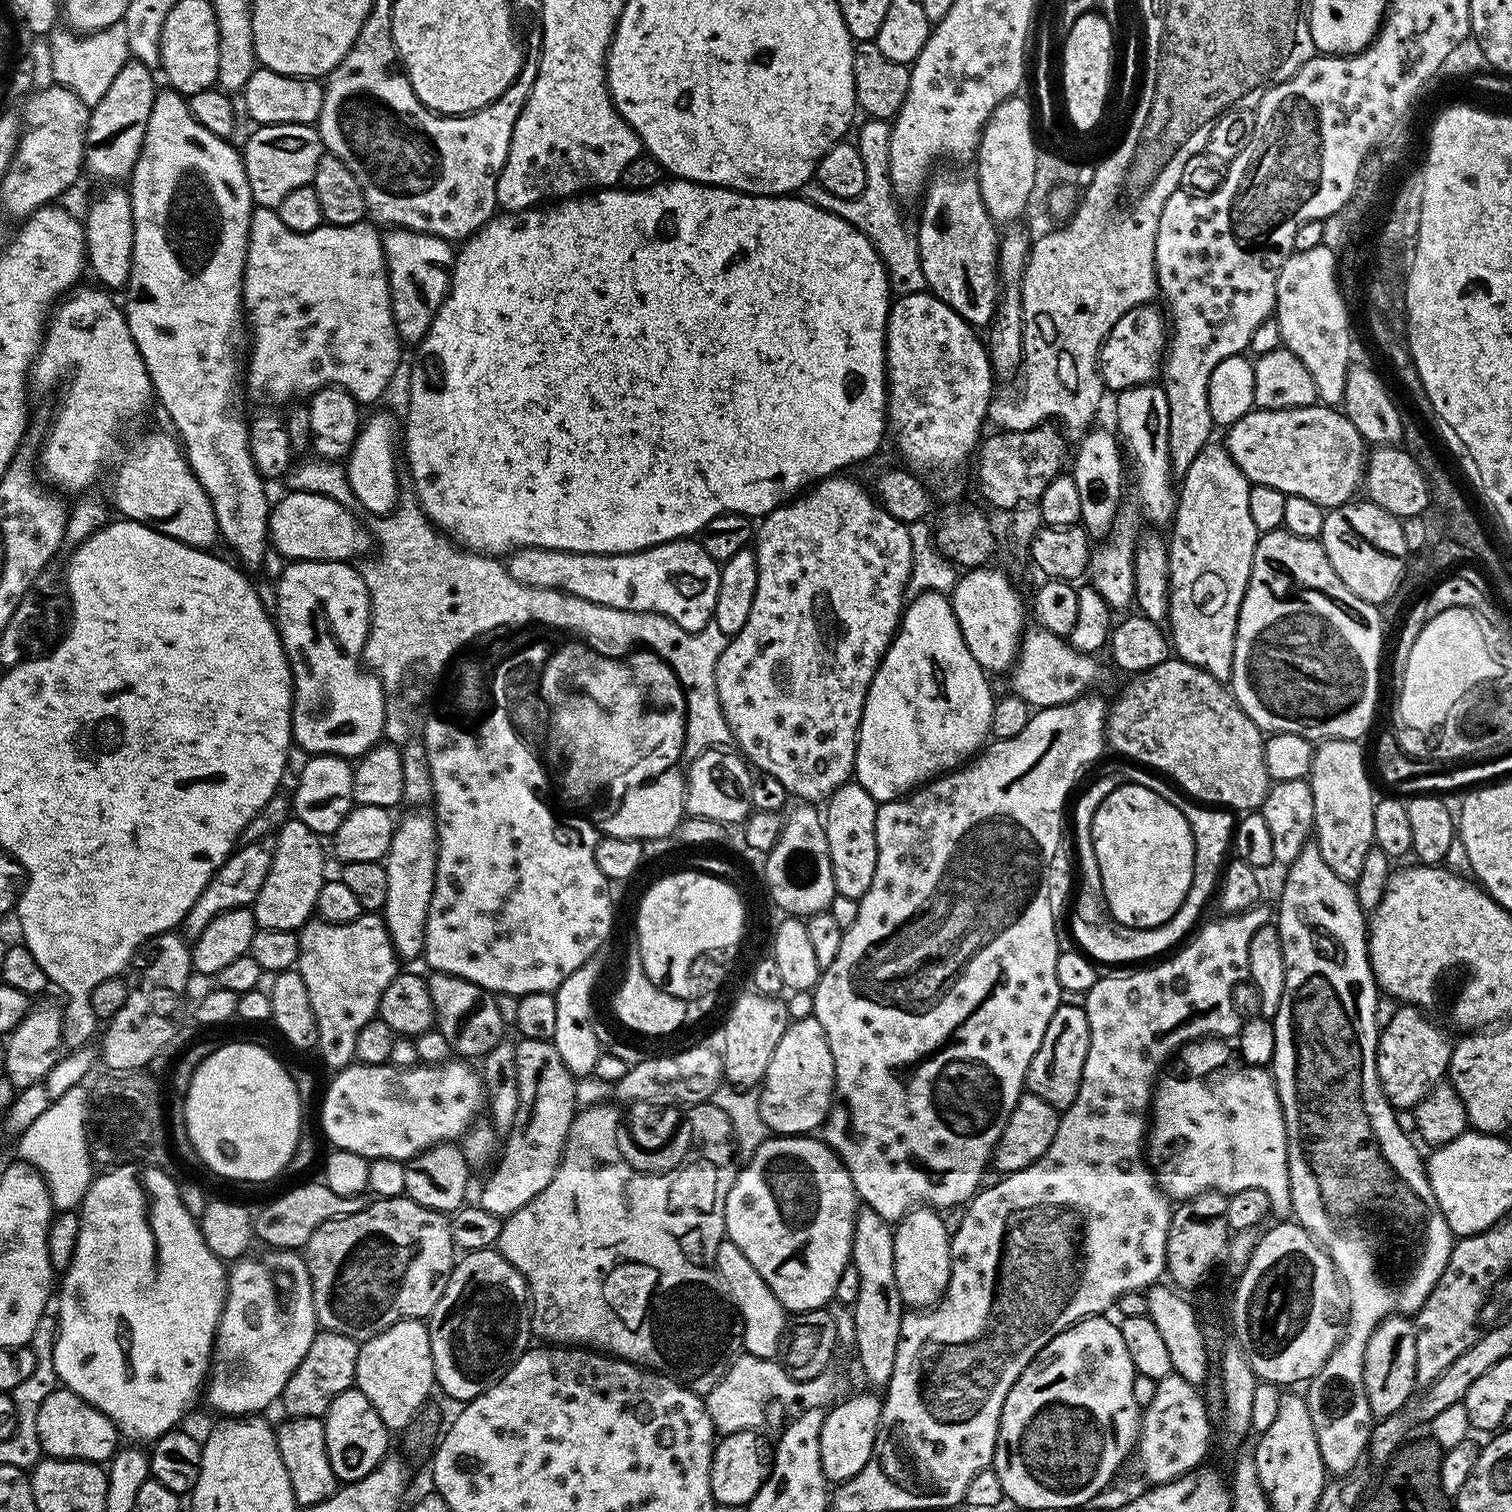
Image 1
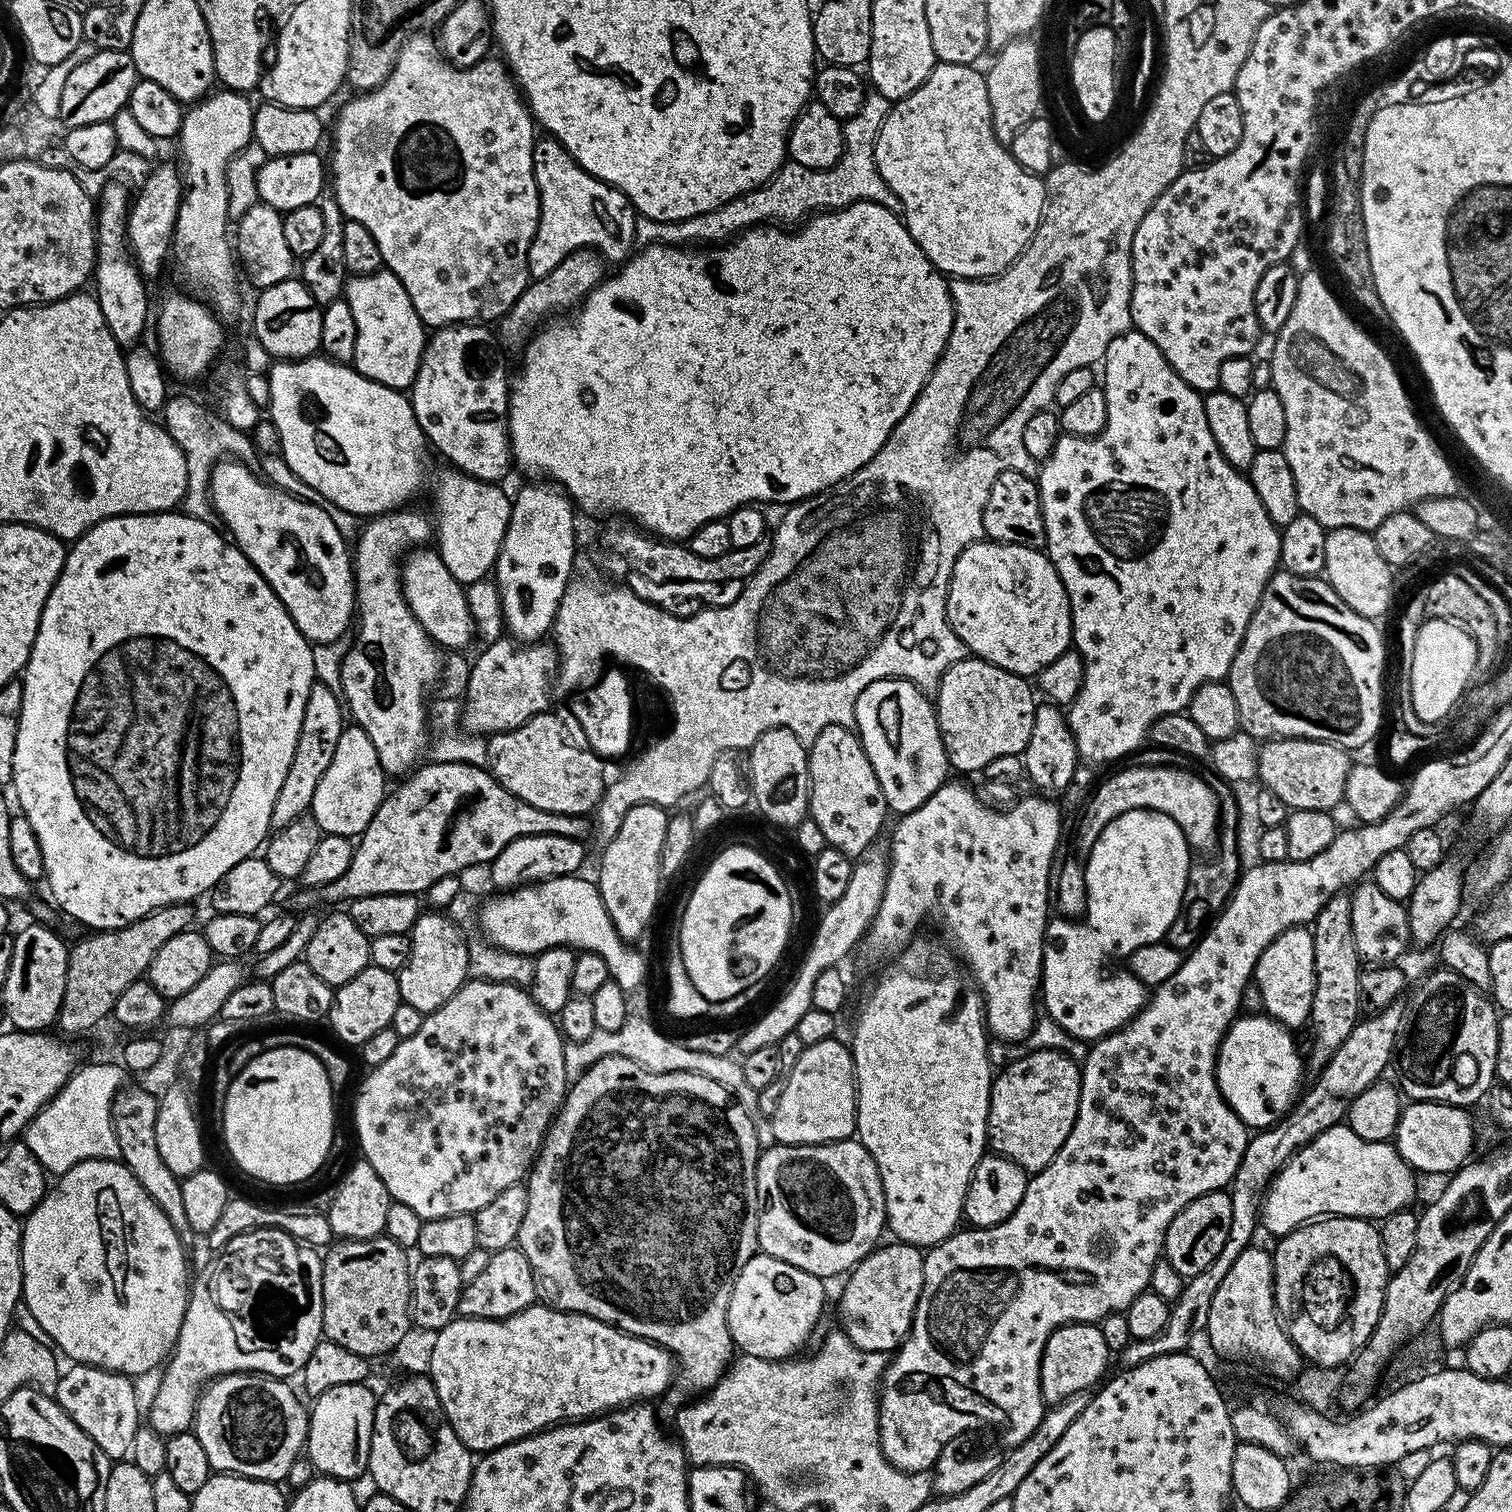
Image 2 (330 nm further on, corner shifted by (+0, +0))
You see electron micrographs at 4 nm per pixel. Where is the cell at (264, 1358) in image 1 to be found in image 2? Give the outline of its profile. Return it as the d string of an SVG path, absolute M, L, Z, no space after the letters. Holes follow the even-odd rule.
M305 1246L302 1249L302 1262L306 1266L306 1270L312 1270L308 1282L310 1282L310 1294L312 1298L312 1310L300 1310L300 1316L296 1316L296 1338L278 1342L276 1348L272 1346L272 1350L260 1350L260 1352L252 1352L248 1350L250 1346L236 1346L234 1344L234 1332L232 1326L224 1320L224 1312L222 1316L216 1312L214 1316L202 1316L208 1312L208 1302L214 1302L214 1286L222 1286L222 1274L238 1274L238 1262L232 1262L232 1256L226 1254L223 1250L217 1251L216 1256L200 1273L195 1273L194 1279L190 1284L188 1294L188 1305L186 1306L186 1314L182 1318L182 1330L176 1339L176 1346L171 1353L170 1359L167 1361L166 1367L163 1369L164 1377L160 1380L160 1385L156 1388L156 1393L152 1396L152 1405L146 1408L146 1424L154 1432L159 1432L161 1436L167 1438L176 1436L179 1432L189 1431L193 1427L194 1417L196 1415L196 1402L200 1399L202 1389L209 1382L216 1379L217 1376L230 1376L233 1374L259 1374L262 1376L275 1376L277 1378L292 1378L292 1376L303 1369L306 1358L310 1358L310 1353L314 1351L314 1346L320 1339L324 1331L324 1323L322 1322L322 1314L324 1313L324 1295L322 1294L322 1278L324 1277L323 1263L317 1262L317 1253L311 1247Z

